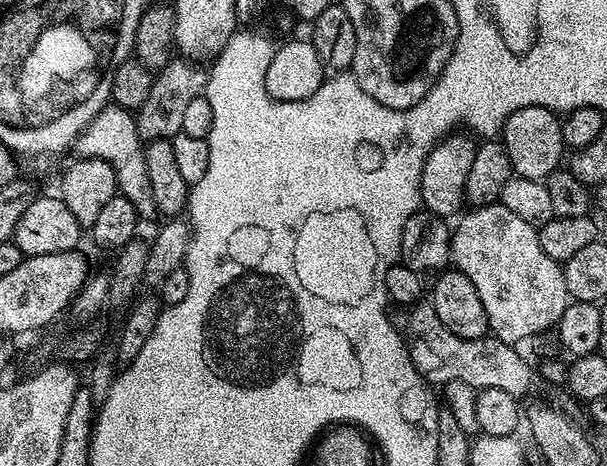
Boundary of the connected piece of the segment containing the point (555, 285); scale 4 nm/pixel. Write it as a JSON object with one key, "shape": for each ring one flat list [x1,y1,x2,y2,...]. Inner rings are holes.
{"shape":[[500,204,479,206,468,212,462,213,461,223,452,227,451,262,463,272,463,276,467,276,467,280,471,280,471,284,475,284,479,300,483,300,483,312,487,312,491,334,501,341,520,344,539,332,554,329,571,299,563,280,562,263,551,260,551,256,543,252,543,244,539,244,537,235,538,227,527,224,527,220,515,216,511,208]]}

